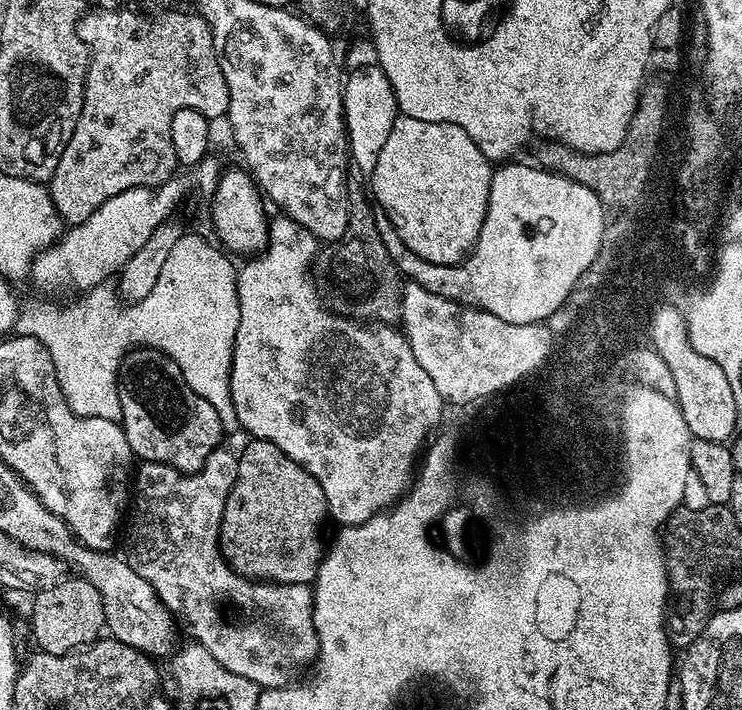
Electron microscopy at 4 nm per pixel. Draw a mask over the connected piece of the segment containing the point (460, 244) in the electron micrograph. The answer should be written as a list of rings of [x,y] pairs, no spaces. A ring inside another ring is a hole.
[[[400,114],[376,156],[375,168],[368,176],[368,186],[373,201],[387,214],[395,232],[412,253],[432,265],[454,265],[463,263],[477,244],[489,206],[493,171],[491,161],[486,160],[481,148],[460,126],[425,122]]]

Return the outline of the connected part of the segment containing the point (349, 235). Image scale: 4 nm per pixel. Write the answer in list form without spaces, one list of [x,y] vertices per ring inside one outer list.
[[[349,183],[346,230],[342,238],[329,243],[325,247],[328,249],[317,255],[311,273],[323,303],[339,316],[347,316],[356,322],[395,325],[401,319],[402,273],[390,258],[382,234],[378,234],[376,213],[365,185]]]

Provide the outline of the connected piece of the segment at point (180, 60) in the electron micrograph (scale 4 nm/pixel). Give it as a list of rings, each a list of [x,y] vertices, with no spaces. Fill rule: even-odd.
[[[100,8],[97,12],[85,11],[80,19],[80,37],[88,48],[88,73],[86,74],[86,86],[84,87],[84,101],[82,102],[82,114],[74,126],[74,134],[70,134],[70,142],[66,142],[66,150],[62,150],[62,158],[58,158],[58,166],[54,170],[52,179],[47,181],[48,193],[52,195],[52,201],[56,212],[60,215],[65,225],[75,226],[86,222],[94,210],[102,206],[114,194],[122,194],[122,190],[131,188],[159,188],[168,180],[173,179],[177,171],[176,155],[174,154],[174,142],[170,142],[170,122],[178,110],[198,110],[209,118],[227,117],[228,103],[230,102],[230,90],[226,86],[226,78],[220,69],[220,60],[216,57],[212,32],[208,29],[208,23],[195,11],[176,12],[177,10],[161,11],[157,20],[148,21],[146,17],[139,16],[136,12],[123,12],[120,8]]]

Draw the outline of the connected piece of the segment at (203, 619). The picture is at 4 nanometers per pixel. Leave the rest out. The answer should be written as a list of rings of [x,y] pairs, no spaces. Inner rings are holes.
[[[223,446],[213,448],[204,465],[196,472],[179,472],[168,464],[141,463],[134,472],[134,499],[130,504],[132,521],[128,524],[126,556],[132,569],[142,574],[142,578],[150,582],[150,586],[154,586],[158,598],[173,617],[184,616],[184,624],[192,635],[189,637],[195,643],[206,646],[206,650],[210,650],[210,654],[214,654],[214,658],[218,658],[218,662],[222,662],[222,666],[230,670],[230,674],[238,674],[267,690],[272,688],[272,680],[264,680],[260,672],[272,672],[272,664],[276,664],[276,660],[288,660],[288,656],[284,656],[284,648],[288,648],[288,644],[296,644],[296,648],[304,648],[304,644],[314,644],[314,592],[307,584],[253,582],[238,575],[228,565],[224,553],[220,551],[220,515],[224,513],[226,498],[232,489],[232,477],[237,474],[237,453]],[[219,596],[241,604],[248,612],[257,612],[264,620],[252,620],[249,624],[220,624],[216,617],[216,608],[212,605]]]

